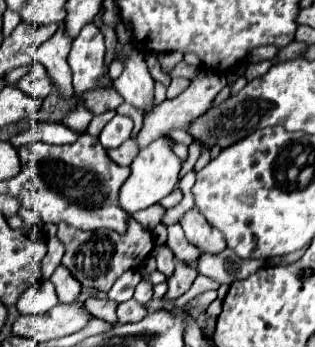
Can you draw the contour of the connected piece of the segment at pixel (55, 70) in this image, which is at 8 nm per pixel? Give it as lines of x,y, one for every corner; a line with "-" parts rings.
64,21
58,23
56,35
52,35
52,39
48,39
48,43
44,43
38,49
38,61
48,69
52,81
58,87
58,93
62,93
64,97
72,97
72,93
74,93
72,71
68,67
70,49
72,49
72,39
68,39
68,35
64,35

